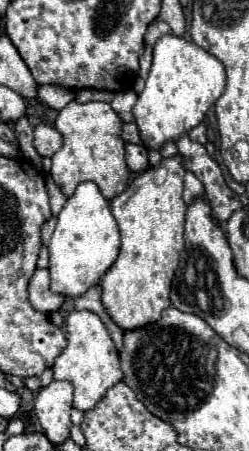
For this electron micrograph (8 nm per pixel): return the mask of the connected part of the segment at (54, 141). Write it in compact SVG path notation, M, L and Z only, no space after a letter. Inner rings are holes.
M40 123L34 129L34 147L42 157L52 157L62 147L62 135L56 131L56 127Z

